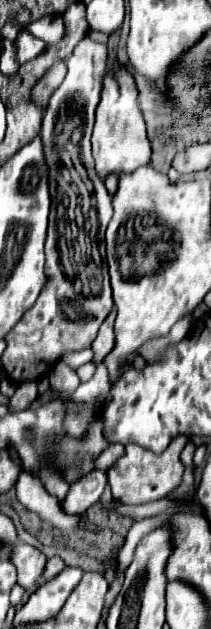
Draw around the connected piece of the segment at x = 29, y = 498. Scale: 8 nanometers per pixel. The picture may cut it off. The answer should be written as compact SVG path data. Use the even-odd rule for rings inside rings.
M26 470L20 472L18 484L16 484L16 496L18 500L32 512L40 514L44 520L44 526L54 526L60 528L64 532L76 529L84 521L83 515L62 514L60 506L58 506L58 498L52 496L42 480Z

